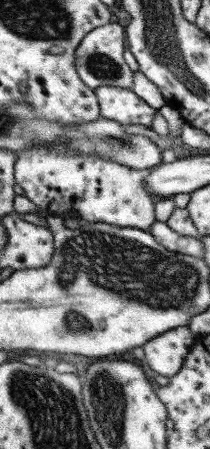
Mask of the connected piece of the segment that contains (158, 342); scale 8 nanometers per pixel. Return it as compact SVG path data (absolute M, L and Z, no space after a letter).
M186 326L159 334L142 346L148 366L161 376L173 376L181 368L194 339Z

